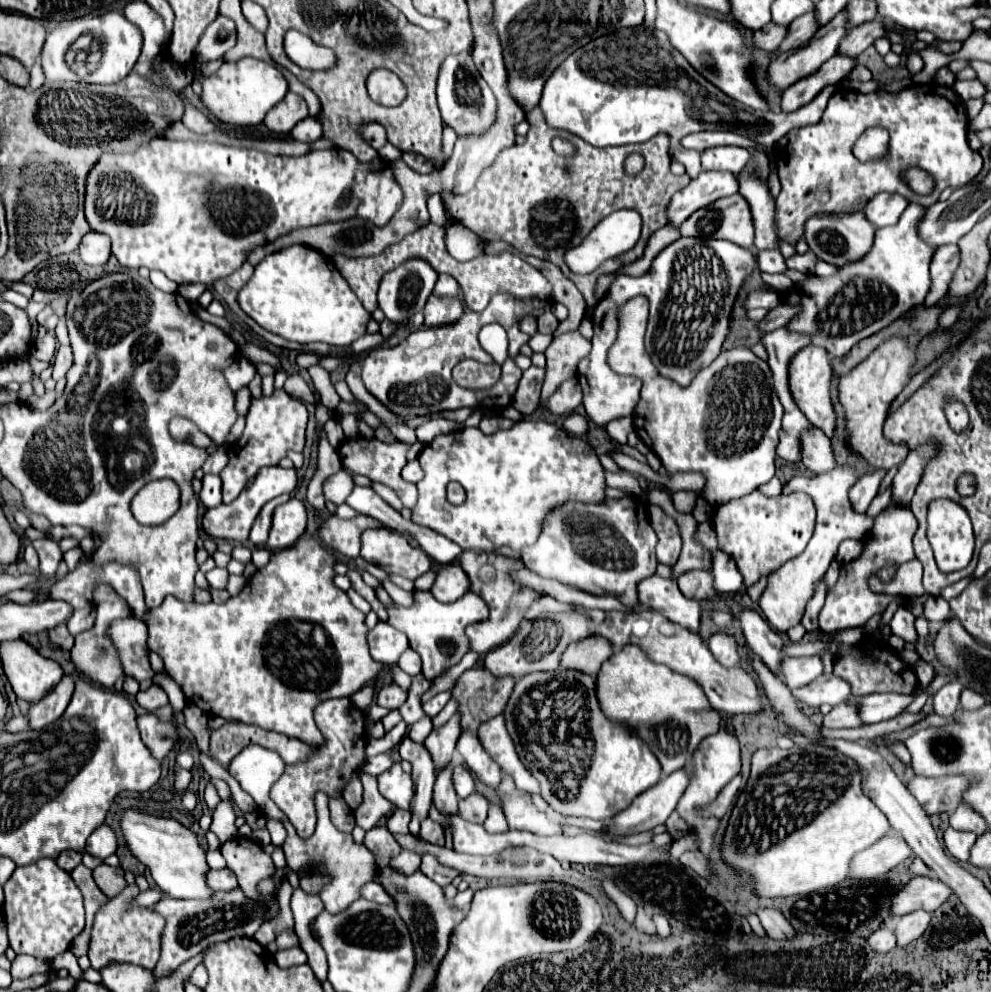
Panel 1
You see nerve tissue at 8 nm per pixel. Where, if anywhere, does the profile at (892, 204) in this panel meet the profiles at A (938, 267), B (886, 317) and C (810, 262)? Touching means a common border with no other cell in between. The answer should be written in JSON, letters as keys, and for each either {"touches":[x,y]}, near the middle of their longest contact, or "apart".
{"A":"apart","B":{"touches":[897,221]},"C":"apart"}

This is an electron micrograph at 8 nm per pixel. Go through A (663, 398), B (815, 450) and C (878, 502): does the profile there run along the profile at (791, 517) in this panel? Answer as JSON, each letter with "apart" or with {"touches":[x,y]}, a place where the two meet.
{"A":{"touches":[737,497]},"B":"apart","C":"apart"}

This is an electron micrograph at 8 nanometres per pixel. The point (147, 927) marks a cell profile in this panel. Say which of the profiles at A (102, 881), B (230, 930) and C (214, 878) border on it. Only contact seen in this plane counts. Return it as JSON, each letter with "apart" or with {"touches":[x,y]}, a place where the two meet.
{"A":{"touches":[118,892]},"B":{"touches":[162,934]},"C":"apart"}

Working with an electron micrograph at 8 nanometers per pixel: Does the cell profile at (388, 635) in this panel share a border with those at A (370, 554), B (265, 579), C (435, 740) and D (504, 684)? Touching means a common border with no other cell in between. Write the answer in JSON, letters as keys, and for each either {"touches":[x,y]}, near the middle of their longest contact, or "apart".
{"A":"apart","B":{"touches":[370,653]},"C":"apart","D":"apart"}

